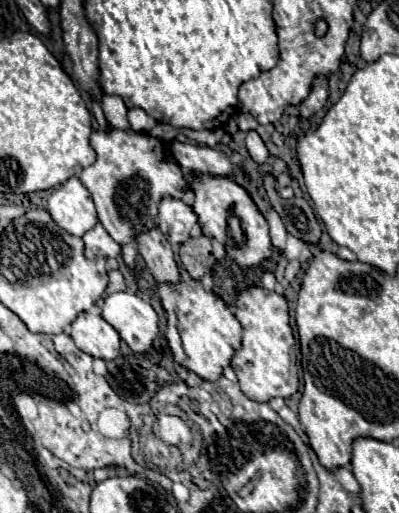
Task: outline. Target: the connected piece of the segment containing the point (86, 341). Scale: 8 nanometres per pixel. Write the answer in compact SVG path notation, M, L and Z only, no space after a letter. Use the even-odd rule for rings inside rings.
M80 313L72 321L72 333L76 347L92 357L104 361L116 359L120 353L120 335L118 331L104 321L104 317L94 313Z

